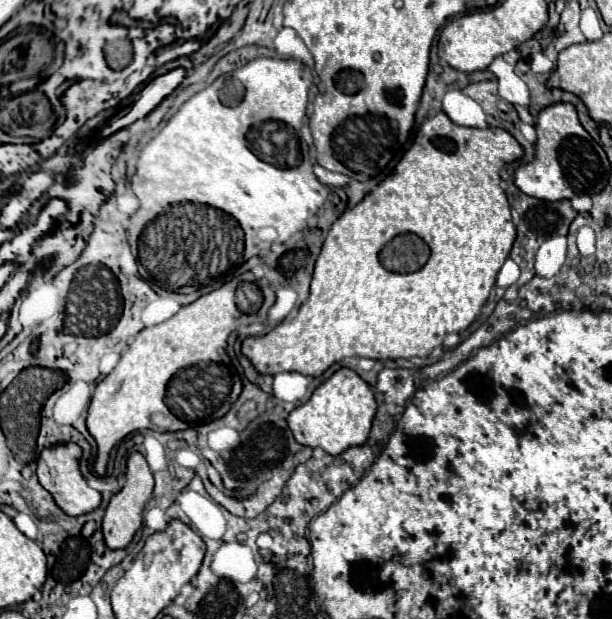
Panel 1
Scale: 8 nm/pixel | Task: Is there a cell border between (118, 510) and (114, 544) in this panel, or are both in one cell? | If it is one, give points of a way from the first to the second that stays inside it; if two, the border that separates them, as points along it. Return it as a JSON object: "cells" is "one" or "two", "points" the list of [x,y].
{"cells":"one","points":[[120,527]]}

